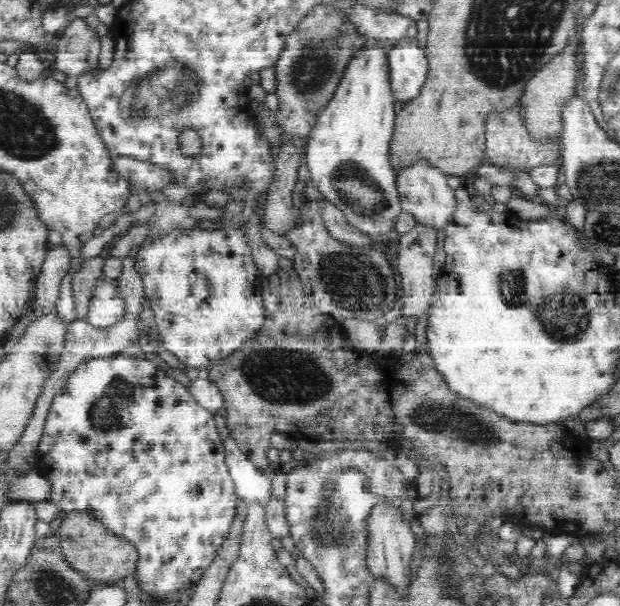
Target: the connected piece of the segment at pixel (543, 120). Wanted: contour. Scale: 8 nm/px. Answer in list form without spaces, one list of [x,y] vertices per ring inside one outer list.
[[[573,32],[563,50],[559,54],[555,54],[547,64],[536,72],[535,76],[529,80],[522,94],[522,104],[526,108],[526,120],[529,130],[538,138],[543,138],[547,134],[557,134],[562,132],[564,108],[567,101],[578,96],[577,90],[582,82],[582,69],[579,68],[581,60],[579,54],[581,53],[582,42],[580,32]]]

